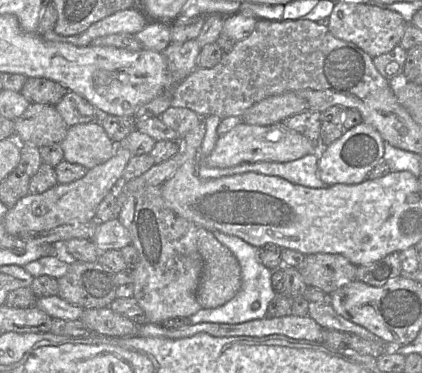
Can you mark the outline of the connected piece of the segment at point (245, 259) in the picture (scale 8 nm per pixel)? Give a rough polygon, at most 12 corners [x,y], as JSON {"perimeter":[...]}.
{"perimeter":[[212,231],[237,258],[242,286],[217,308],[201,308],[190,324],[239,324],[267,317],[276,292],[273,270],[258,248]]}

